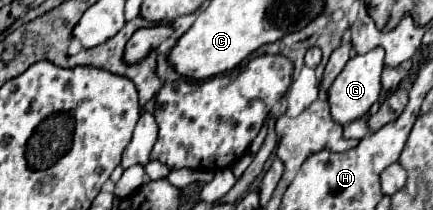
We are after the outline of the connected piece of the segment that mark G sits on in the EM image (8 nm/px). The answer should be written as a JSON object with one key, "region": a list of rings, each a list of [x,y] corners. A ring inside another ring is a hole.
{"region":[[[373,49],[365,55],[355,55],[347,61],[345,69],[339,73],[339,77],[333,81],[329,89],[329,105],[331,105],[331,117],[339,125],[349,125],[355,119],[361,119],[371,105],[379,99],[381,95],[381,71],[385,67],[383,63],[383,49]]]}

